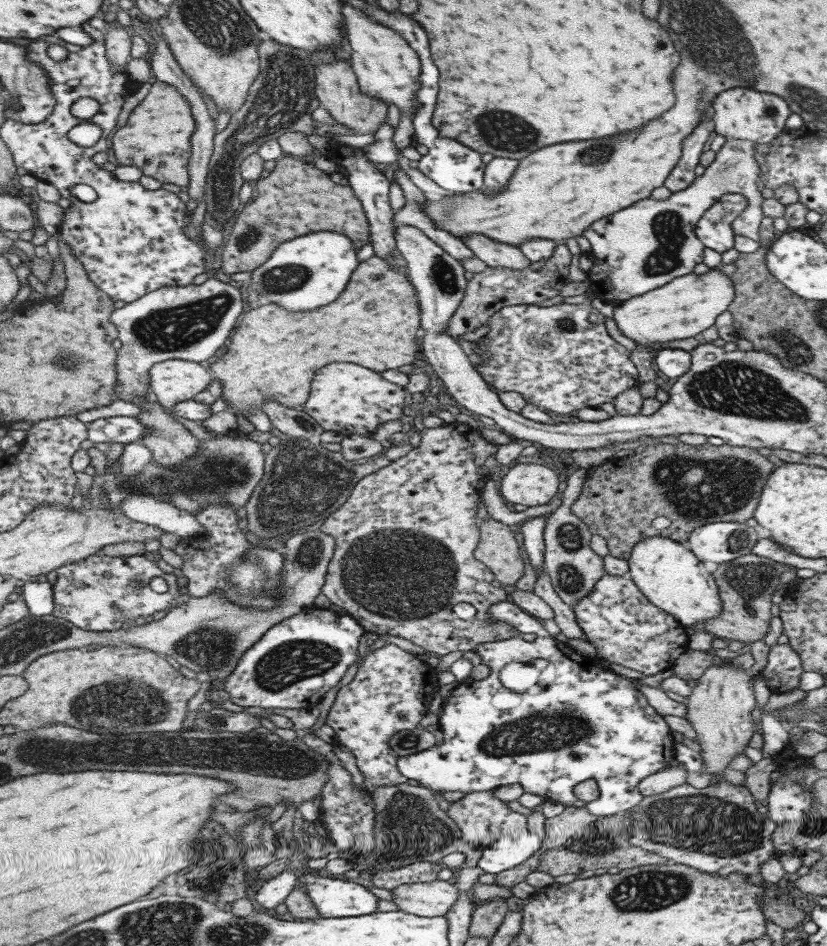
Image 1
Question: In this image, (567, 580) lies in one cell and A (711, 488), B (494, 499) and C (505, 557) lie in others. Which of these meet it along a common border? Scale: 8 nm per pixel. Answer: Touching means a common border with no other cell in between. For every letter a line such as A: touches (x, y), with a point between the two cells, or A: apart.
A: touches (574, 499)
B: touches (558, 505)
C: apart

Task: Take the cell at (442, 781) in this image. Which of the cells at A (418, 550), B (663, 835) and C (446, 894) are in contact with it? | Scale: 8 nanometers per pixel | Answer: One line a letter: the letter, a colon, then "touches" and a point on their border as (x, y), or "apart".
A: touches (496, 621)
B: touches (635, 804)
C: apart

